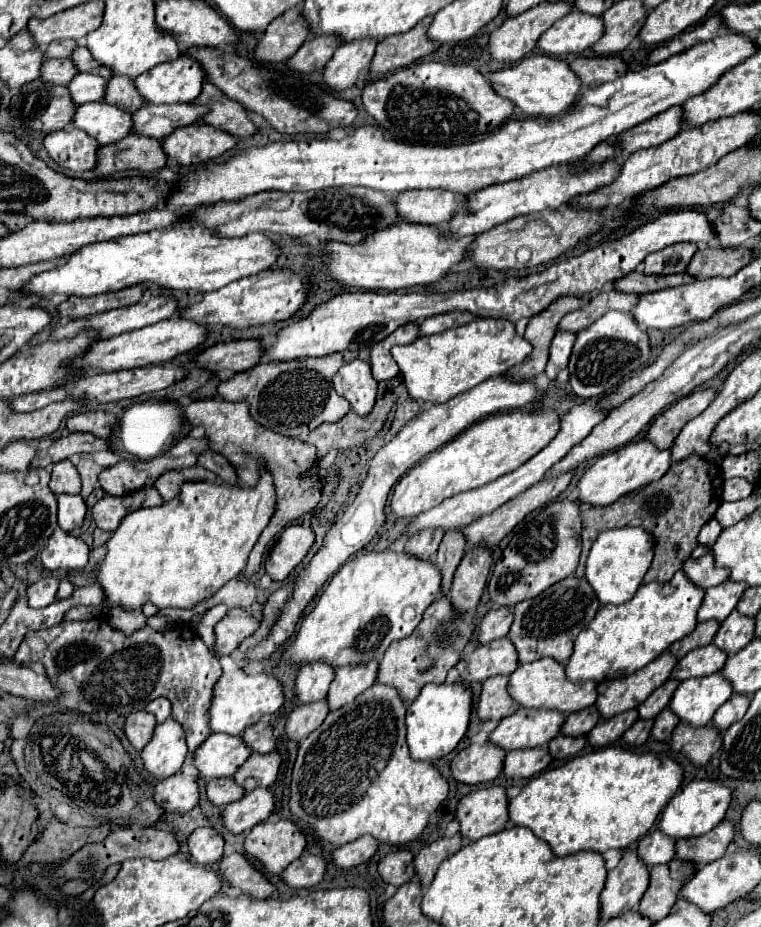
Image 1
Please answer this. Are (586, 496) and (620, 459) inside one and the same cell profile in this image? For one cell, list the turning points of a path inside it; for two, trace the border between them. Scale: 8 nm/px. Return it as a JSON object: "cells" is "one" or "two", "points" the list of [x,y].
{"cells":"one","points":[[586,493],[617,466]]}

